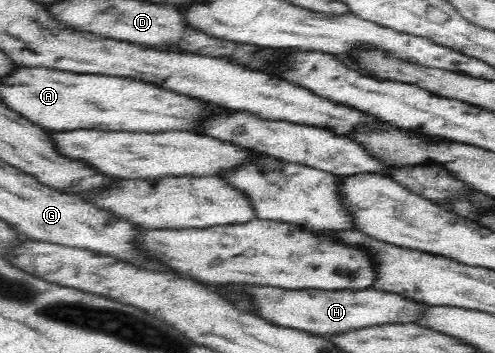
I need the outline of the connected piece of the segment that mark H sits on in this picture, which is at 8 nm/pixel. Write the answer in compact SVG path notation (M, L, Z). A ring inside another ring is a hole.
M244 286L238 288L252 292L256 296L258 310L268 322L286 328L298 328L320 336L340 336L386 324L418 324L428 308L424 302L414 302L402 298L400 294L390 294L382 290L322 292L322 290L274 290L274 288L244 288Z

